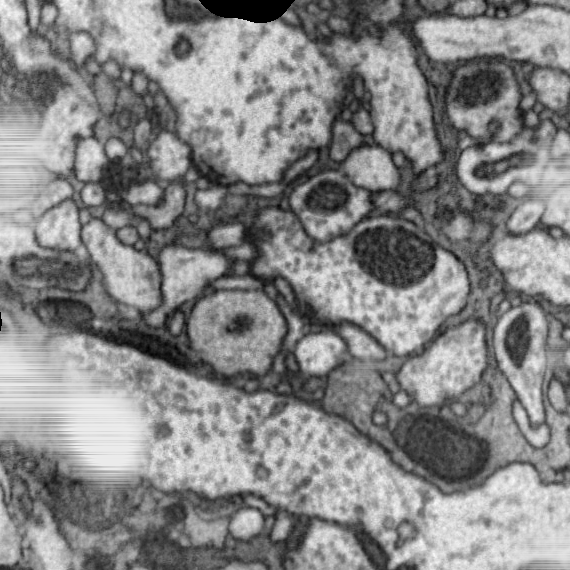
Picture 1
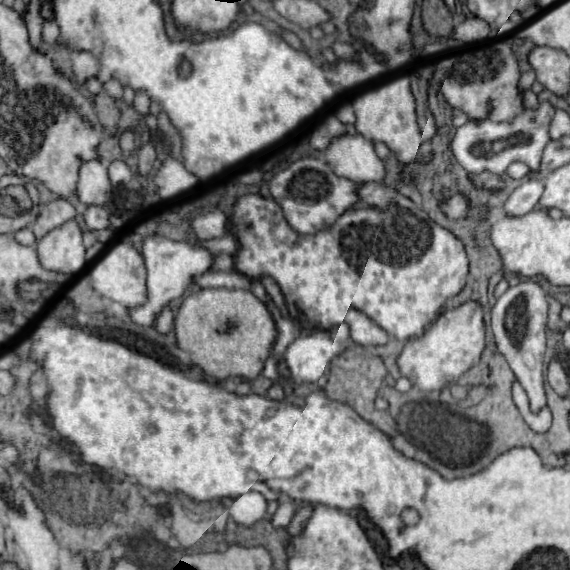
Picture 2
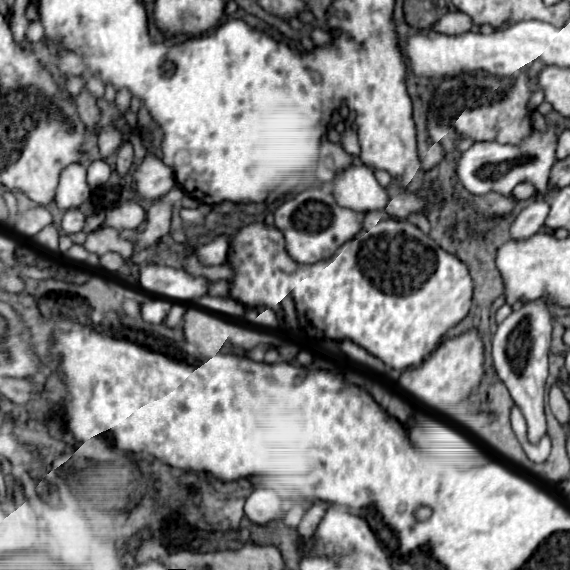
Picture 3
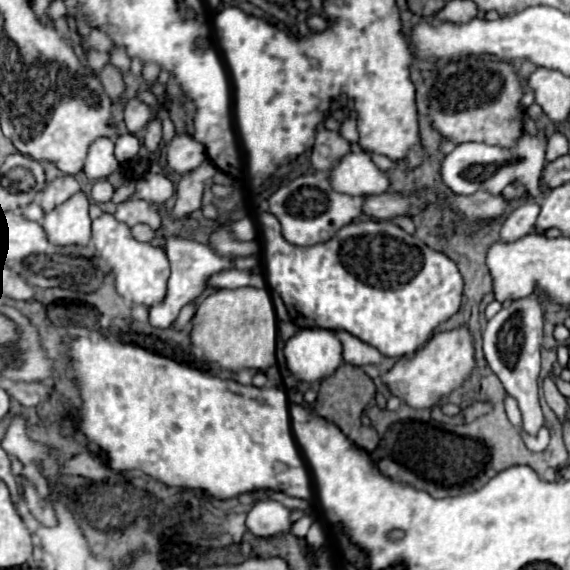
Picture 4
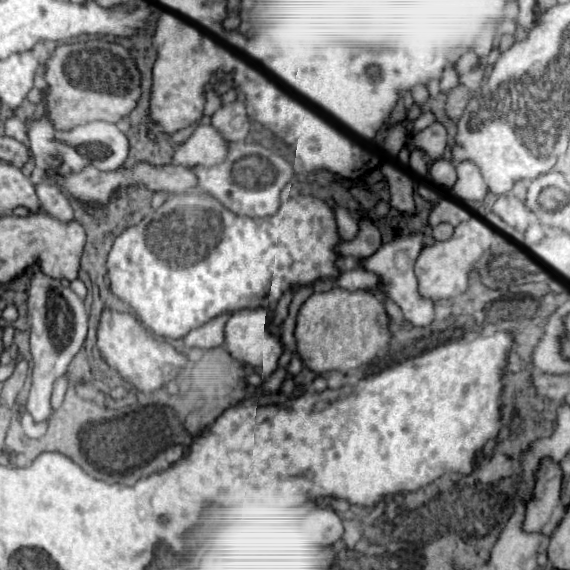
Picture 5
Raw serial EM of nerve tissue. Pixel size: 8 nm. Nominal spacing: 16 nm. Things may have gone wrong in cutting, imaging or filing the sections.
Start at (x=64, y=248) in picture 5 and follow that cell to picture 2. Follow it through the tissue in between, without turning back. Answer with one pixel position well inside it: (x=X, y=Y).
(x=569, y=253)

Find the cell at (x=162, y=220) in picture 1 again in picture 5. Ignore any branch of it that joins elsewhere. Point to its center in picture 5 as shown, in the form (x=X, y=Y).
(x=400, y=186)

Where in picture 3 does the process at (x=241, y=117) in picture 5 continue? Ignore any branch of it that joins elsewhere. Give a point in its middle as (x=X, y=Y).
(x=333, y=161)

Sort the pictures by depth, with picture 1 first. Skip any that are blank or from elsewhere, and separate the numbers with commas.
1, 2, 3, 4, 5

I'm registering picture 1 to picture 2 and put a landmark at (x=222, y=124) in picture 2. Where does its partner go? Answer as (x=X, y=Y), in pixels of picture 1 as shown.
(x=217, y=98)

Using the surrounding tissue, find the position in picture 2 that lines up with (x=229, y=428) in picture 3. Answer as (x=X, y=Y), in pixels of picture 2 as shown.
(x=201, y=451)

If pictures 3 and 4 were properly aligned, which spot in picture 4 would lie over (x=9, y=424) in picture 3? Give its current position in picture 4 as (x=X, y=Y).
(x=20, y=425)

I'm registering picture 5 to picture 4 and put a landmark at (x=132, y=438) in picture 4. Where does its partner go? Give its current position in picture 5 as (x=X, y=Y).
(x=451, y=439)

